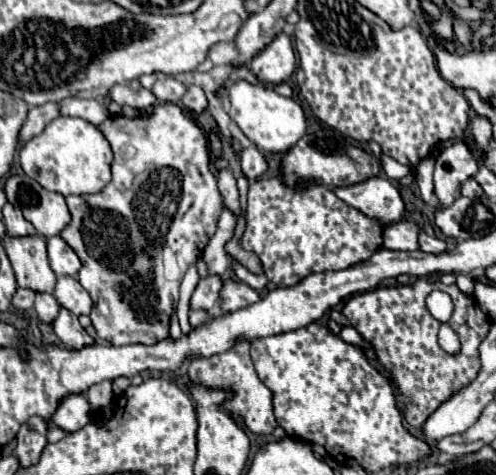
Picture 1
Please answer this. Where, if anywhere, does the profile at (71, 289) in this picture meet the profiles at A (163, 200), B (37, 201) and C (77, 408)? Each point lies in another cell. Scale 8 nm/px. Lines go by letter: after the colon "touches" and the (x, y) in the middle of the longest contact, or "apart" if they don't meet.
A: touches (88, 294)
B: apart
C: apart

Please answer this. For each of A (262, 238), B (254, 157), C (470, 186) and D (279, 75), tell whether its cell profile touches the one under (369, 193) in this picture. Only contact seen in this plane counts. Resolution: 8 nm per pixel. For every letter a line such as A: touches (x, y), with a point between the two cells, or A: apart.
A: touches (355, 208)
B: apart
C: apart
D: apart

